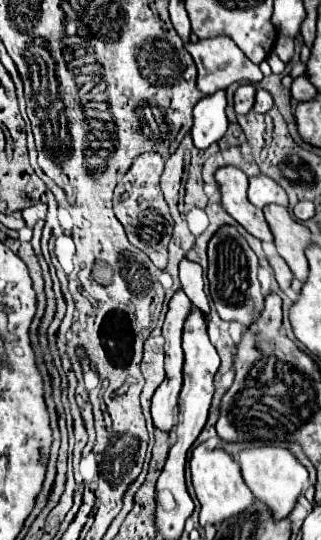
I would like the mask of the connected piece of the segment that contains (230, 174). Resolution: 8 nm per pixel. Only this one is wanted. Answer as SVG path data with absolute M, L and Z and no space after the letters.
M226 165L216 171L216 183L220 187L220 203L224 211L234 217L250 235L260 241L272 243L272 233L268 233L268 223L264 221L262 209L256 209L246 195L248 177L242 169Z

